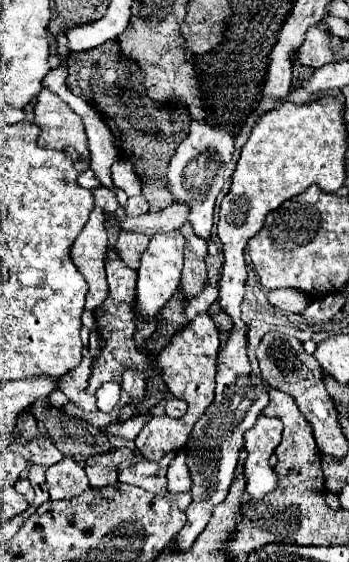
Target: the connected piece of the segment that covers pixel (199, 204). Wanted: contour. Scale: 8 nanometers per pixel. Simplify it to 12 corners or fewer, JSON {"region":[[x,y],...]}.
{"region":[[192,122],[168,166],[168,186],[210,238],[234,156],[234,132]]}

